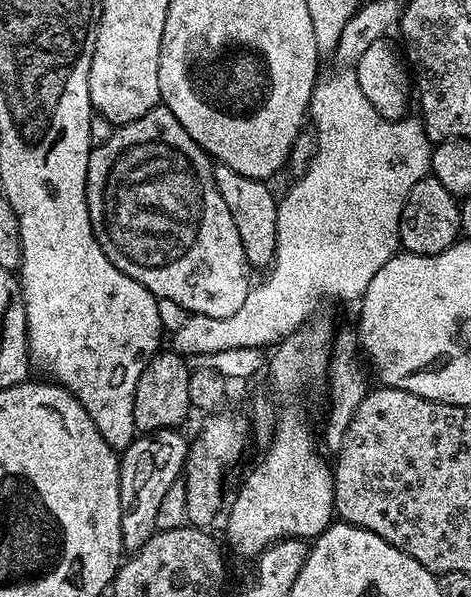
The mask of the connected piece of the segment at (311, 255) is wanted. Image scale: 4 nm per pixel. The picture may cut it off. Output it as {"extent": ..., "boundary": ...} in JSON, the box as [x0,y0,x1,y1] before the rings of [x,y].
{"extent":[171,70,431,358],"boundary":[[[337,70],[334,76],[318,79],[317,85],[313,88],[313,96],[309,100],[308,119],[311,121],[312,131],[315,133],[315,147],[308,157],[309,165],[305,168],[305,173],[290,186],[285,192],[285,197],[280,197],[277,213],[279,214],[279,235],[275,240],[275,258],[273,265],[267,269],[266,278],[262,284],[254,283],[247,294],[247,302],[243,302],[243,306],[239,306],[239,310],[235,310],[235,314],[231,318],[207,318],[203,314],[191,314],[187,318],[187,322],[179,328],[177,332],[172,333],[171,344],[172,351],[180,352],[186,358],[198,356],[204,358],[215,354],[219,350],[239,350],[239,346],[251,346],[252,348],[272,349],[274,346],[293,333],[296,328],[301,327],[306,320],[314,315],[313,312],[317,308],[317,303],[324,296],[334,296],[337,300],[353,300],[360,301],[362,294],[367,290],[367,286],[371,282],[371,278],[375,278],[375,274],[379,274],[381,267],[396,256],[401,248],[401,239],[399,238],[399,222],[403,214],[403,206],[407,202],[407,194],[411,194],[411,186],[415,186],[415,182],[419,182],[431,172],[431,141],[425,132],[425,126],[417,118],[406,118],[403,120],[388,120],[383,118],[375,110],[375,106],[371,106],[371,102],[367,102],[367,96],[363,94],[363,90],[359,90],[356,71],[353,70]]]}

